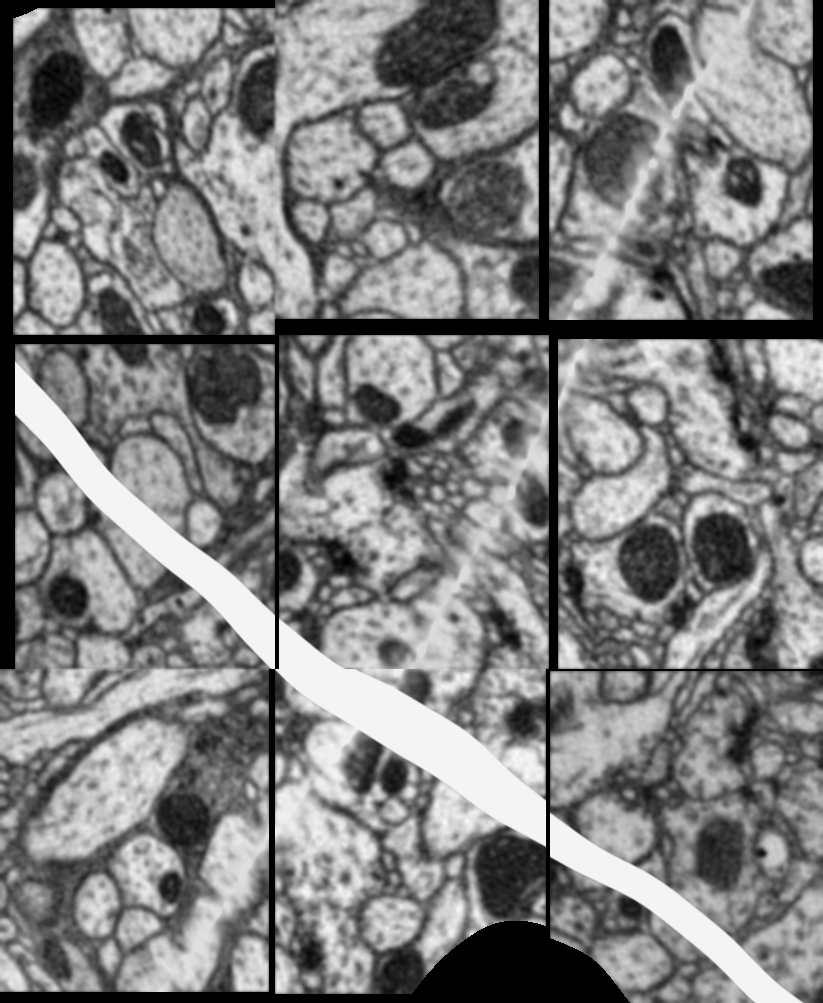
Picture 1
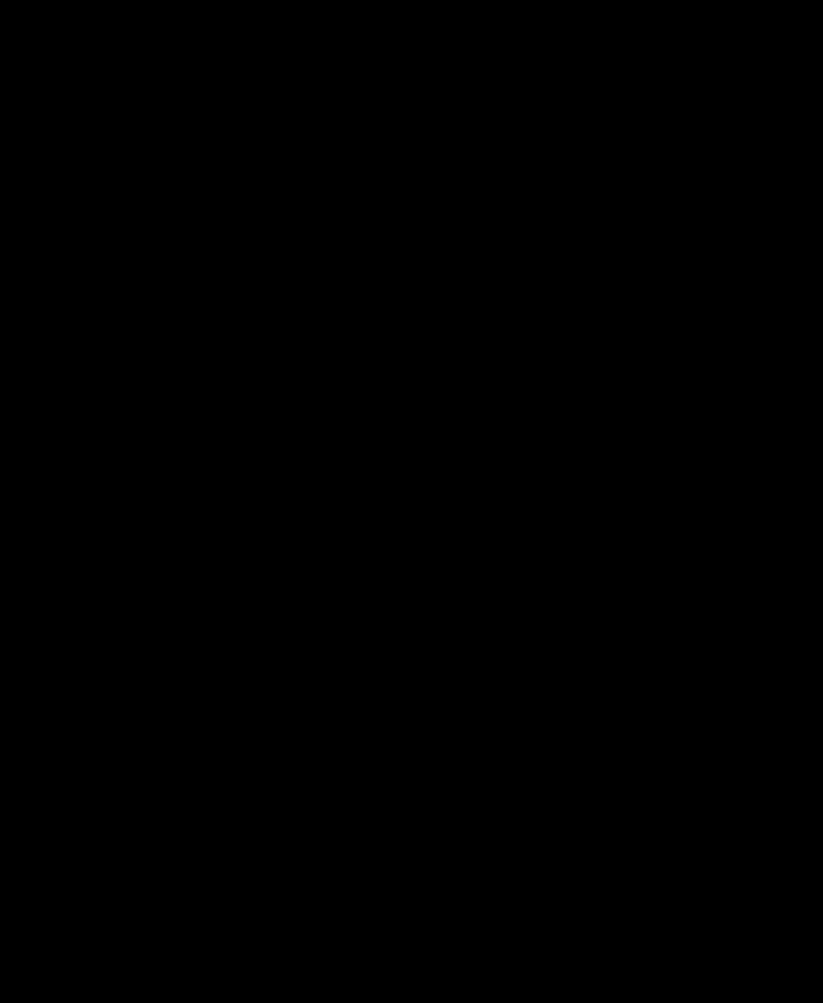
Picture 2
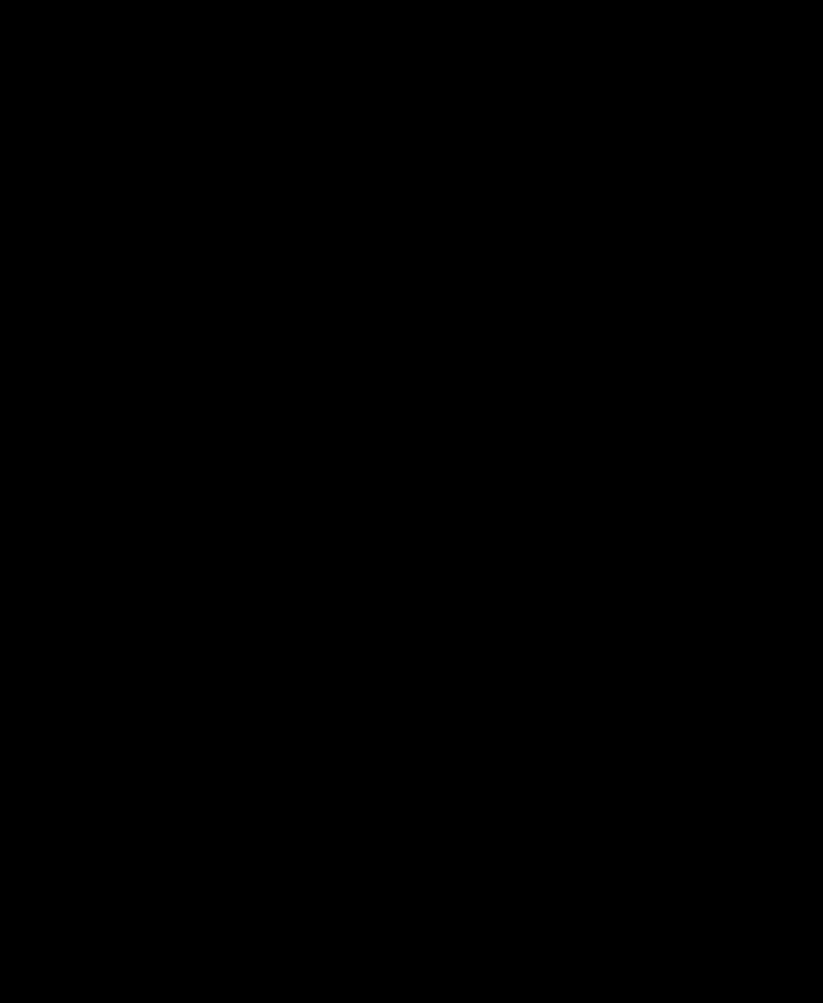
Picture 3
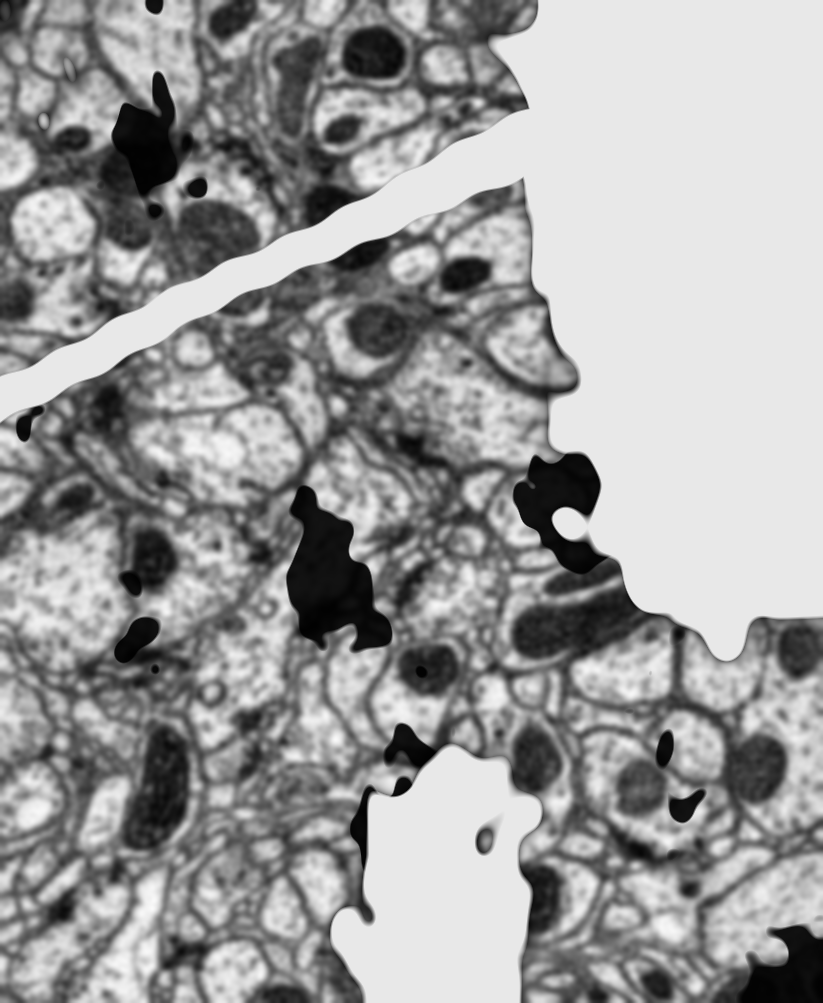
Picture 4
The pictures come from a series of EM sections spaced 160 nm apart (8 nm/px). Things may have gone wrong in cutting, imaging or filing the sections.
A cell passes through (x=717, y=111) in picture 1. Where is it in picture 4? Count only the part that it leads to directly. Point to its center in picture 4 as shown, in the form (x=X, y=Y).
(x=771, y=916)

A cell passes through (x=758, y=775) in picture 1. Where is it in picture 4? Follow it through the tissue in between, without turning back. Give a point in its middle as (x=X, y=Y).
(x=104, y=816)

